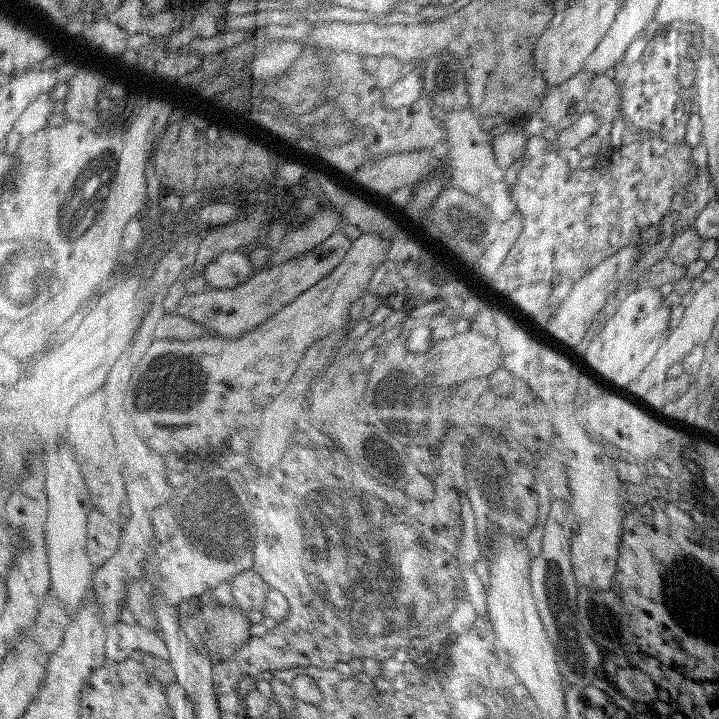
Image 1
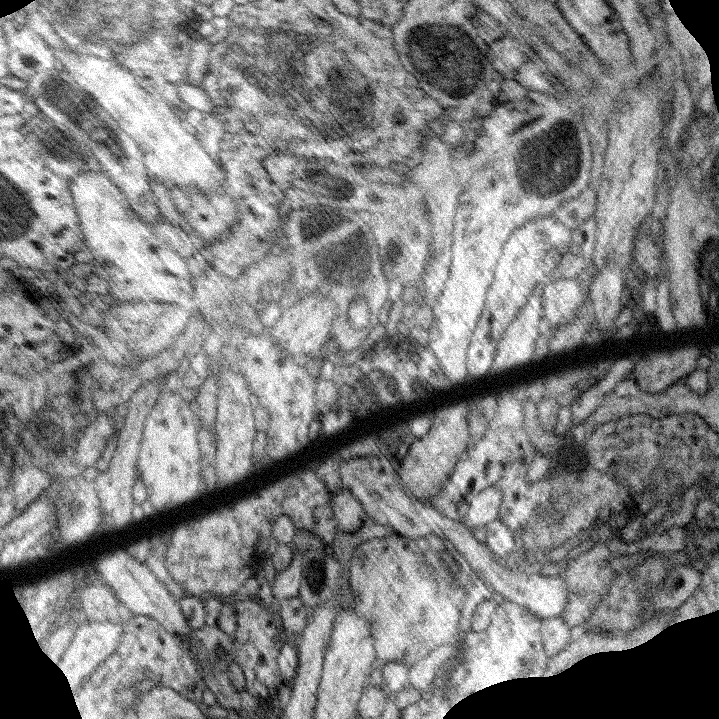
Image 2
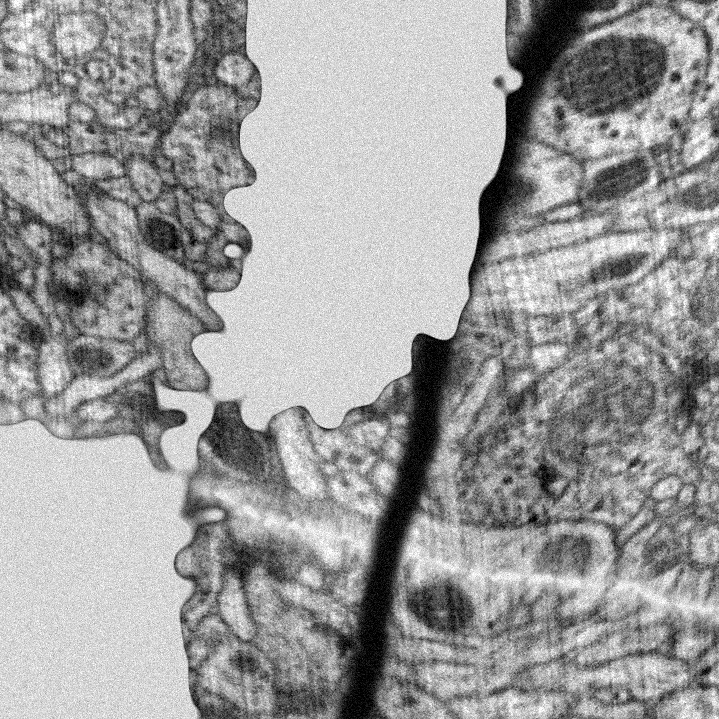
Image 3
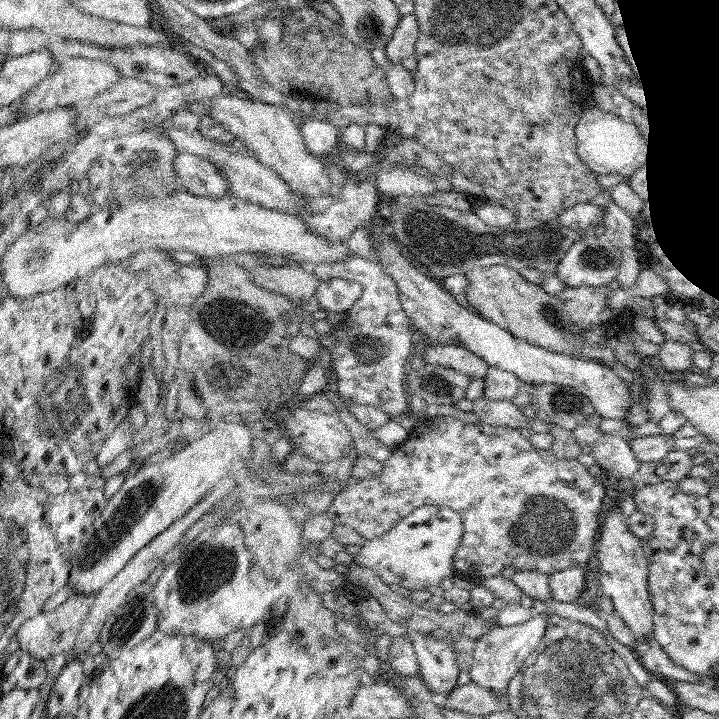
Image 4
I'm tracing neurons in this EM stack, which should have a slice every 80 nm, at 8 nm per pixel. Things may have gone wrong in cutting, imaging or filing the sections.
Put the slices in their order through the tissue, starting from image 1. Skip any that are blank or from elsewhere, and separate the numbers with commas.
1, 2, 3, 4

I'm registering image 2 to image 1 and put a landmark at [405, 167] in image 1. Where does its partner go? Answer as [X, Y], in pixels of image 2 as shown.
[432, 456]

